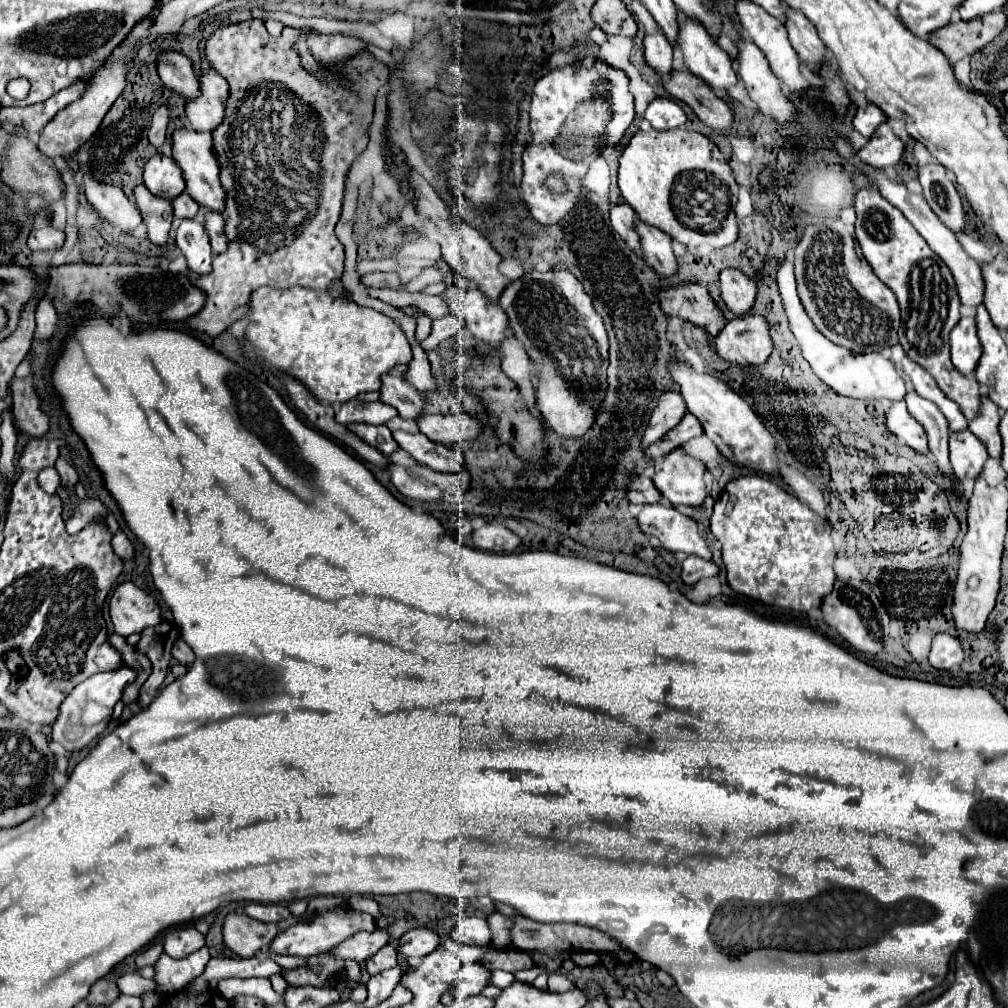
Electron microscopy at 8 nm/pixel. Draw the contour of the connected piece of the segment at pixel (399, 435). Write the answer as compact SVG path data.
M396 430L394 432L394 440L398 442L398 446L402 450L406 450L416 462L438 470L438 472L462 472L464 470L464 456L462 452L454 452L452 448L444 446L444 444L436 444L432 442L428 436L424 436L422 432L410 434L404 430Z

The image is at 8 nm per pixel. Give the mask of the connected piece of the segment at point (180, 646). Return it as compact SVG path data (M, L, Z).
M176 640L174 648L172 648L172 656L174 656L180 664L184 664L184 666L190 666L190 664L194 662L194 652L192 652L192 648L190 648L184 640Z

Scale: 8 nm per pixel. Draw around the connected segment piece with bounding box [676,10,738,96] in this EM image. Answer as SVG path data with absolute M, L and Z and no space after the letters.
M678 10L678 36L676 36L676 48L682 52L684 56L684 64L690 72L694 72L696 76L700 76L702 80L706 80L718 94L726 96L726 90L738 82L736 72L730 64L730 56L726 56L726 52L722 52L722 48L718 48L718 44L714 44L714 40L710 38L710 34L706 32L706 28L702 26L700 20L694 20L690 16L686 16L684 12Z

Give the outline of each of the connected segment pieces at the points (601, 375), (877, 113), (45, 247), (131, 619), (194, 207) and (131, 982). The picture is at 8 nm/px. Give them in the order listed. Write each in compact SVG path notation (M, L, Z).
M566 270L526 272L502 292L498 304L532 360L538 378L536 406L546 426L564 440L580 440L594 426L608 388L608 336L590 296Z
M866 104L864 108L858 108L856 114L854 114L854 120L852 120L854 128L856 128L864 138L870 138L870 136L874 134L874 130L876 130L882 122L886 122L886 116L884 116L884 112L882 112L878 106L874 106L874 104Z
M46 226L40 230L32 230L28 236L28 248L32 252L54 252L60 250L66 236L62 230L56 230L54 226Z
M122 582L110 598L110 618L116 634L130 636L144 628L158 626L160 606L148 592L140 590L132 582Z
M180 194L172 200L172 208L174 208L174 216L176 218L194 218L198 212L198 202L192 200L188 194Z
M138 972L122 974L116 984L118 984L118 990L128 996L140 996L146 990L156 990L156 982L142 978Z

